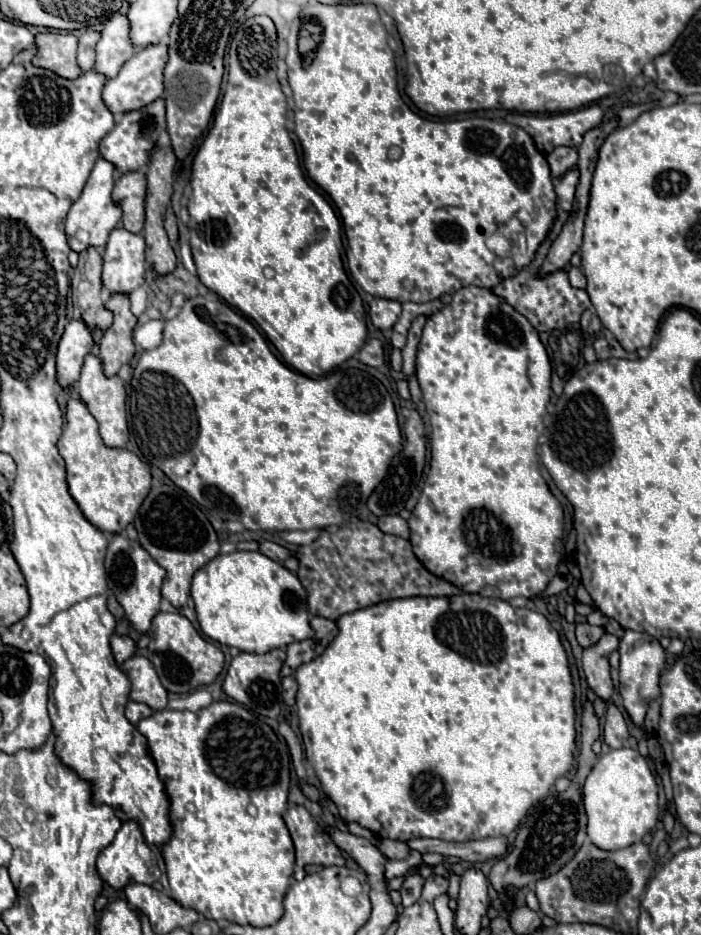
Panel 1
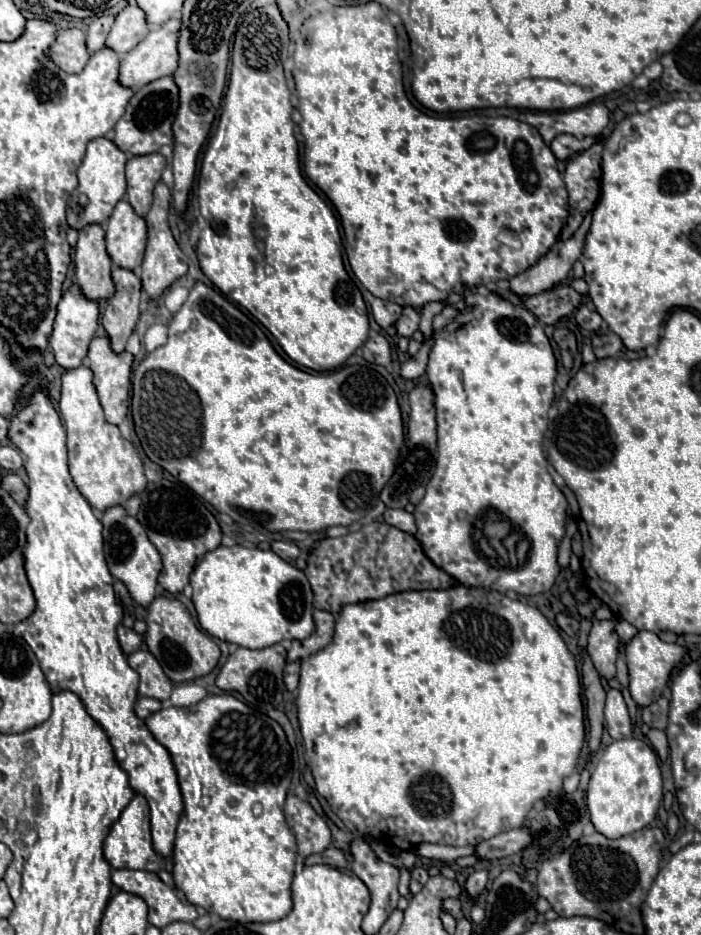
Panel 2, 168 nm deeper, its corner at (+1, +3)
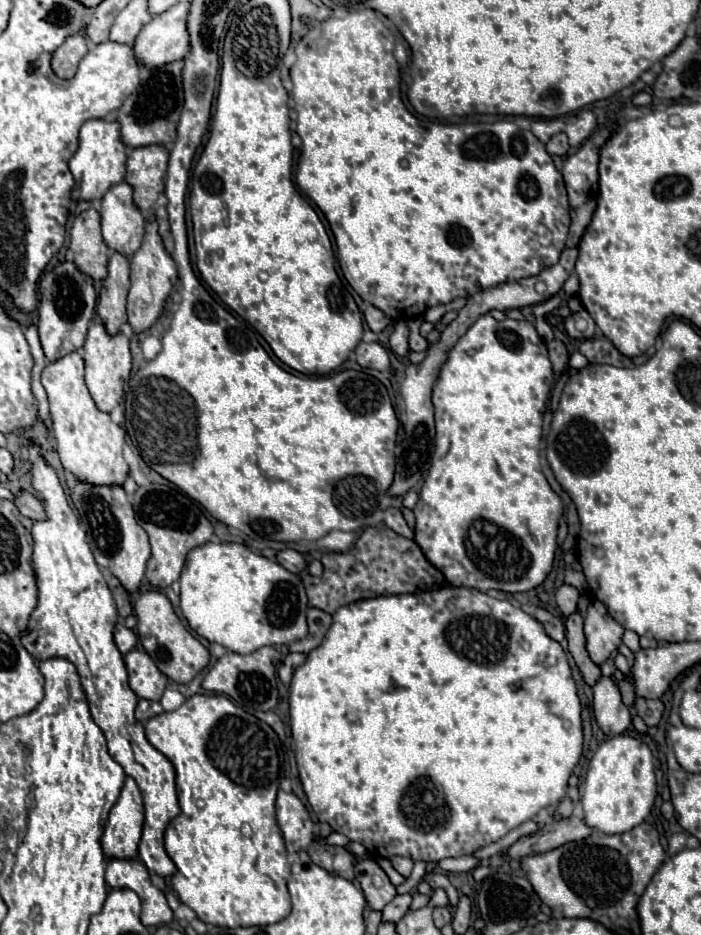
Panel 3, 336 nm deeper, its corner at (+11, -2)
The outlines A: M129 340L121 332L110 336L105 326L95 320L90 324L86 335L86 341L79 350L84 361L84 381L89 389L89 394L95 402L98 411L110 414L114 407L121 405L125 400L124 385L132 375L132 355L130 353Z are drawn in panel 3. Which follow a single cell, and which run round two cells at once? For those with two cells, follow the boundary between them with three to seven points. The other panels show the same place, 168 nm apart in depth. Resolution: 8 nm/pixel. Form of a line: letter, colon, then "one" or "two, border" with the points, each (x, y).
A: one

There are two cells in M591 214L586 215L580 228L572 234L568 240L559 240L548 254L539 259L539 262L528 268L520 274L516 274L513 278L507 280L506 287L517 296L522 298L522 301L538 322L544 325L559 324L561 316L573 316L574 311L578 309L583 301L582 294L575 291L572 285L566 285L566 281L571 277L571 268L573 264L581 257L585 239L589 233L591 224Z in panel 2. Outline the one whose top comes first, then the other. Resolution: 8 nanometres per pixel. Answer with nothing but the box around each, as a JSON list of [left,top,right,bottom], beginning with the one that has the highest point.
[[506,214,591,298],[522,282,583,326]]

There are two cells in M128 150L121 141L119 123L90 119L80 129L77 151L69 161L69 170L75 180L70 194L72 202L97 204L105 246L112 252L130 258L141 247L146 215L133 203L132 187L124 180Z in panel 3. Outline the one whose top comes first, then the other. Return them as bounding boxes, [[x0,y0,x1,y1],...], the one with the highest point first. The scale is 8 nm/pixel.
[[69,119,128,203],[96,180,146,258]]

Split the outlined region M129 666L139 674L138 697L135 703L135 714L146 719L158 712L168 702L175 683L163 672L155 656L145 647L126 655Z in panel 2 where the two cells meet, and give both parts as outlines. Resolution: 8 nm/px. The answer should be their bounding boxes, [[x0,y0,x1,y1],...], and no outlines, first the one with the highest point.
[[126,647,175,703],[135,697,165,719]]

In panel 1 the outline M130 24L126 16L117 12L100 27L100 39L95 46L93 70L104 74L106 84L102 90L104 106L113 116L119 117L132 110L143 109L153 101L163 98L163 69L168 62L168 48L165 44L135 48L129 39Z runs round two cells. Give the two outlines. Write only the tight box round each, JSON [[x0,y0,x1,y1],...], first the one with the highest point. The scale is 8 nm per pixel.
[[93,12,137,80],[101,44,168,117]]

